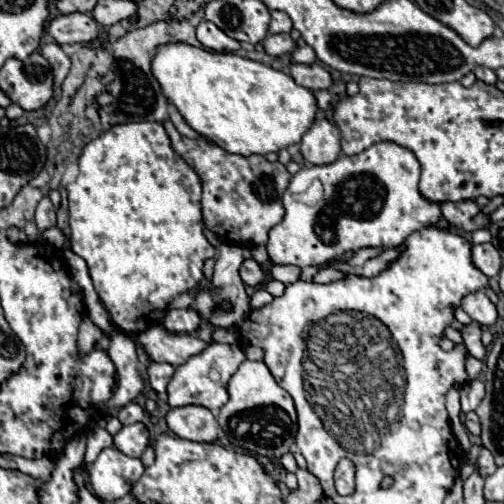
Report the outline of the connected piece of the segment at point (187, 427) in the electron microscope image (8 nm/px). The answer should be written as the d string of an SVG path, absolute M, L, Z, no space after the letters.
M196 405L170 409L166 415L166 423L170 431L174 431L180 439L196 443L214 443L220 431L216 417L206 407Z

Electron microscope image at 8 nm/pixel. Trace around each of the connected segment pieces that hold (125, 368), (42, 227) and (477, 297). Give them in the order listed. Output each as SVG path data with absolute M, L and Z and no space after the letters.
M122 332L113 335L108 352L118 374L118 391L106 405L112 407L112 411L114 409L118 411L126 403L134 401L138 393L142 393L144 379L140 377L140 371L138 371L136 343L130 337Z
M42 197L42 201L36 207L36 225L38 225L38 233L44 233L50 227L56 227L56 209L50 201L50 197Z
M476 291L476 293L470 293L462 299L462 309L470 315L470 319L478 321L480 325L494 325L496 319L498 319L498 311L496 311L496 305L486 297L484 291Z

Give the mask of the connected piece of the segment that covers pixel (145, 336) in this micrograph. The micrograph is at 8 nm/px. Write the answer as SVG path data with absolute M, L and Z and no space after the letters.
M160 325L149 327L138 335L138 343L144 347L152 361L164 361L174 367L182 365L188 361L188 357L198 355L208 347L208 343L198 337L172 333Z

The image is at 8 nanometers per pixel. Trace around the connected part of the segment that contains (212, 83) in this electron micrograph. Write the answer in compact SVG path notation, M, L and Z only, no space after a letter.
M170 43L156 51L152 59L152 73L160 81L168 101L176 105L190 127L234 155L250 157L288 149L290 145L302 141L302 135L312 127L318 115L318 101L310 89L296 85L296 81L284 71L234 53L214 53L186 43Z

